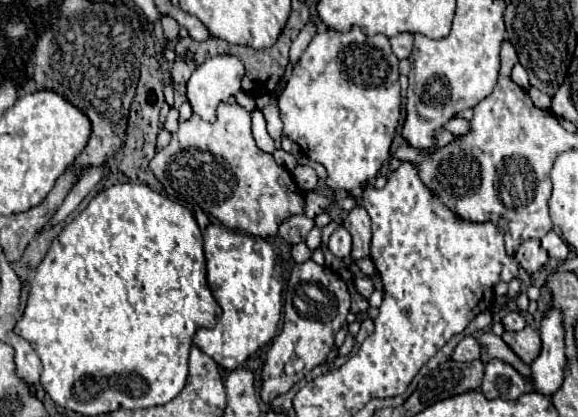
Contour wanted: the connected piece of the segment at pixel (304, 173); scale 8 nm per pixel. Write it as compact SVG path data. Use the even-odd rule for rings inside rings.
M296 165L292 175L294 175L294 179L296 179L296 183L298 183L298 187L302 191L312 191L316 187L316 183L318 183L316 171L312 167L308 167L308 165Z

